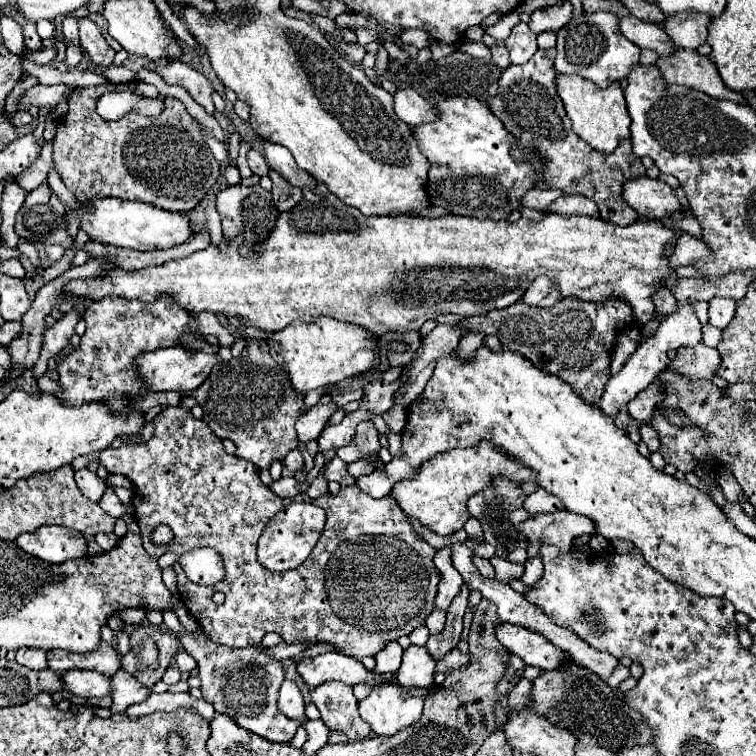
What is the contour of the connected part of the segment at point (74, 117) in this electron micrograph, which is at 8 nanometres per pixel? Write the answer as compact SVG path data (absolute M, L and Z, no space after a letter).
M143 81L99 87L81 87L69 95L69 111L57 127L53 139L53 163L63 183L75 197L89 205L93 199L119 197L145 201L165 211L191 211L211 191L221 175L219 163L211 155L201 135L201 125L185 111L183 103L165 97L165 109L159 117L127 113L117 121L105 121L97 115L97 99L107 91L131 89L143 97L159 97L153 85Z

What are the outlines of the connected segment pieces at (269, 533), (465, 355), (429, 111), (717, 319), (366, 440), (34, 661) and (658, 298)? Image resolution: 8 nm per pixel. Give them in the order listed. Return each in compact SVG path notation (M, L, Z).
M289 503L265 525L259 537L259 547L257 547L259 563L267 567L269 571L297 569L299 565L303 565L303 561L309 557L309 553L317 545L323 533L323 525L325 525L325 511L321 507L313 503Z
M465 333L455 349L455 355L457 359L463 359L463 361L469 361L475 357L475 351L481 347L483 343L483 337L485 335L473 335L473 333Z
M411 87L397 89L397 93L395 93L395 113L401 121L409 123L411 127L431 123L439 117L437 109Z
M713 297L709 301L709 323L717 329L725 329L735 315L737 301L727 297Z
M361 421L355 429L355 437L349 445L337 449L337 455L345 461L345 463L353 463L357 459L363 457L377 457L381 449L379 437L377 437L377 429L373 427L371 421Z
M23 647L23 649L17 649L17 657L15 661L27 669L35 669L35 671L41 671L41 669L47 669L47 651L43 649L29 649L29 647Z
M661 285L659 287L659 291L657 293L653 293L653 301L655 301L655 313L673 313L677 307L675 307L675 297L673 297L673 293L669 291L669 287L665 287L665 285Z

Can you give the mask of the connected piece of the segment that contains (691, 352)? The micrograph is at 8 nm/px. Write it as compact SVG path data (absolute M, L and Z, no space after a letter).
M699 343L695 347L681 347L677 353L677 359L669 363L669 369L681 371L689 379L697 381L697 379L713 379L719 363L721 363L719 353Z

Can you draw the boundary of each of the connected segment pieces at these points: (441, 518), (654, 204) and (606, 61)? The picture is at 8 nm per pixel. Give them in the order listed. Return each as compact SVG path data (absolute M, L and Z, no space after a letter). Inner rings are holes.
M481 441L477 447L469 449L451 449L441 455L435 455L433 459L425 461L417 471L413 479L403 479L393 485L391 497L399 503L401 511L417 519L425 529L437 533L437 535L451 535L459 529L463 529L465 521L469 519L469 511L465 507L465 499L469 495L475 495L493 479L493 475L509 475L509 479L517 479L517 483L535 481L535 475L519 465L513 457L503 453L501 449L493 447L489 441Z
M647 175L631 179L621 185L621 191L625 203L647 219L661 219L679 211L679 199L675 197L675 191L659 179L651 179Z
M581 9L573 11L573 19L557 31L557 57L555 57L555 71L581 75L591 79L599 87L609 87L613 81L621 81L629 75L631 67L637 65L641 49L631 43L619 31L619 17L607 11L585 13Z

